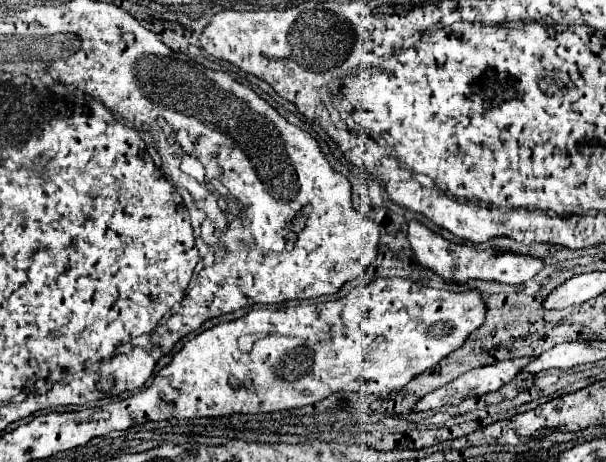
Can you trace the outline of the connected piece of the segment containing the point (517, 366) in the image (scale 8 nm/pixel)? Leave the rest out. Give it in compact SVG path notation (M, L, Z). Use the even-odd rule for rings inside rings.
M514 358L514 360L502 360L494 362L490 366L482 366L478 370L470 370L462 376L458 376L454 382L448 382L446 386L426 394L418 404L416 410L436 410L448 404L460 404L464 398L470 396L482 396L488 392L494 392L502 388L504 384L512 382L516 374L530 362L532 358Z

